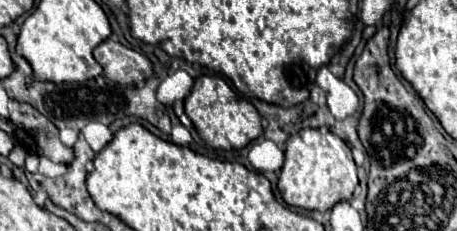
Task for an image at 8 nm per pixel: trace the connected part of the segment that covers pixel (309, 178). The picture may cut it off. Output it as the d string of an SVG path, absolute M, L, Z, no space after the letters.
M327 127L303 128L289 136L285 146L285 164L279 174L277 190L281 198L295 208L331 210L337 202L349 200L357 186L357 166L345 142Z

